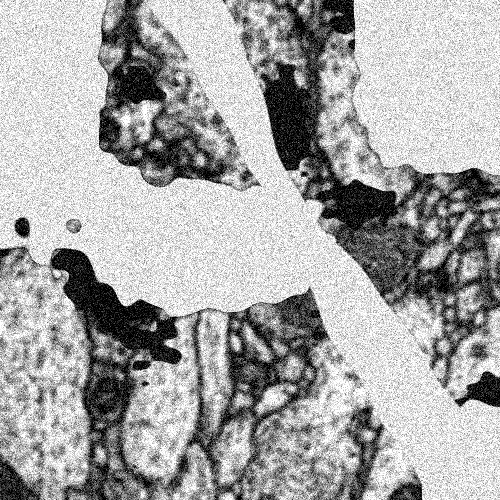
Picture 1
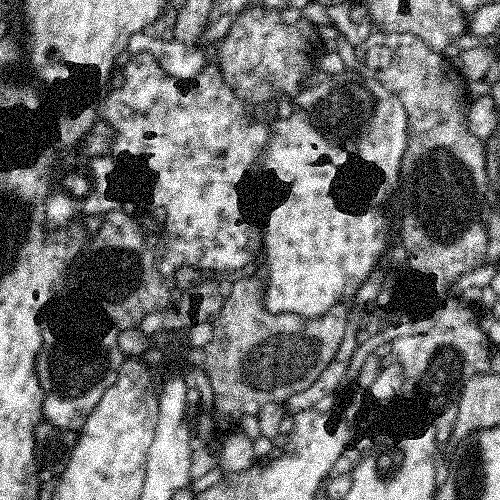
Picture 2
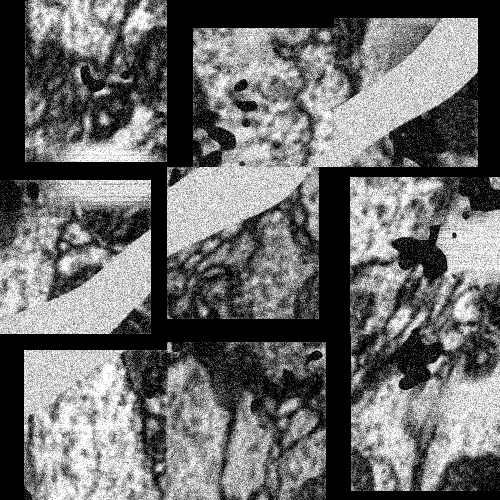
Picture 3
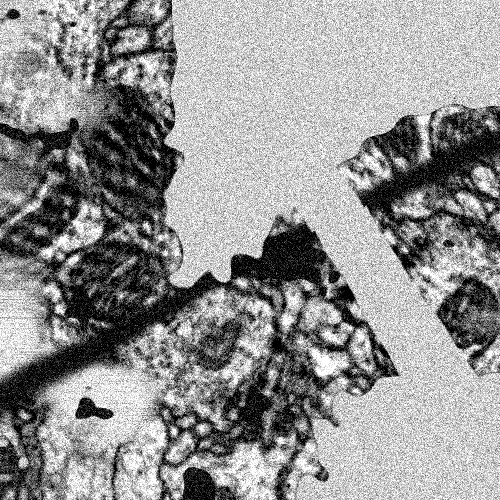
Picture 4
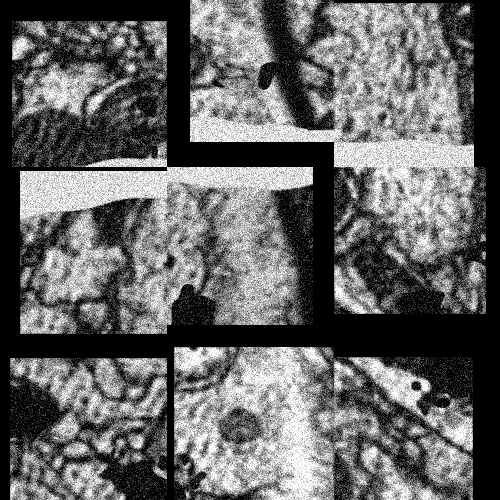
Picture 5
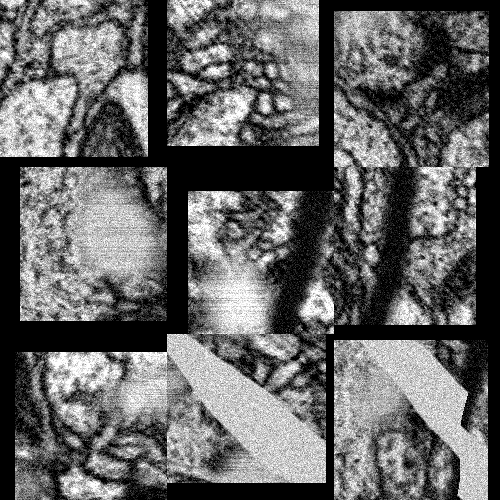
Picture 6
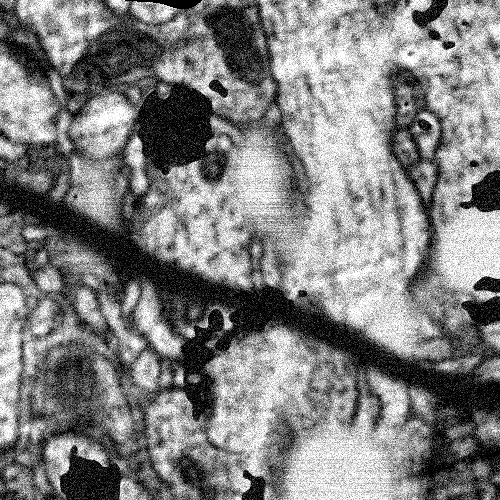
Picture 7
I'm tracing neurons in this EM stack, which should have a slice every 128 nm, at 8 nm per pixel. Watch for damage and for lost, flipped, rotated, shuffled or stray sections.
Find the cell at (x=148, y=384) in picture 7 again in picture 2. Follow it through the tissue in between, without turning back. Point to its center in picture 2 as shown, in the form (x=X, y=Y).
(x=389, y=381)

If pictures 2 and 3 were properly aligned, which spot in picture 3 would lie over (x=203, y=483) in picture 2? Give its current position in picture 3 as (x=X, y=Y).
(x=291, y=439)

